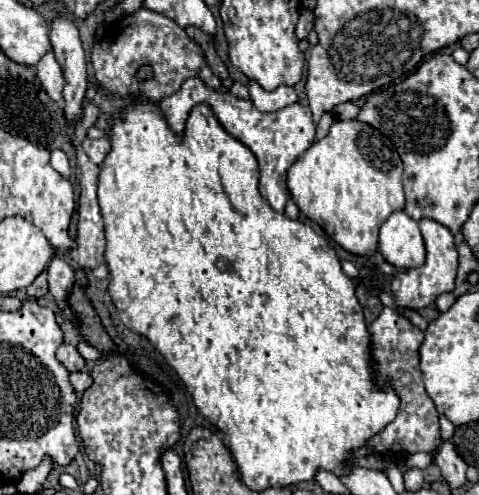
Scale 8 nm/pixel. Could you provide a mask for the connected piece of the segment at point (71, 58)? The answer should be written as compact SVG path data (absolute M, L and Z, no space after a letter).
M56 18L52 22L52 50L60 62L64 74L64 114L72 124L82 112L82 100L86 92L86 60L76 26L68 18Z

